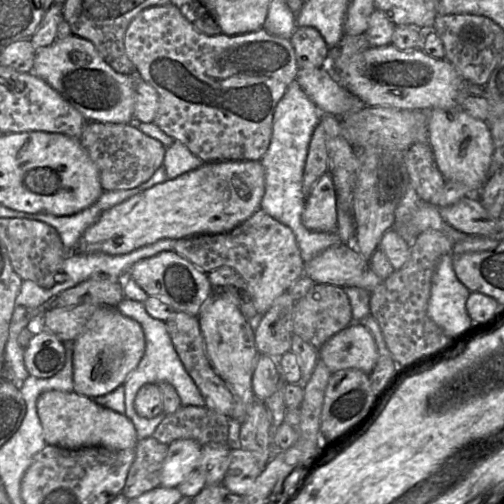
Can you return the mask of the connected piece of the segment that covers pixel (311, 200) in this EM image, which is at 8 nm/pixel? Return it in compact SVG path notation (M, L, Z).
M330 173L322 175L308 195L302 213L302 223L311 231L337 230L337 197Z

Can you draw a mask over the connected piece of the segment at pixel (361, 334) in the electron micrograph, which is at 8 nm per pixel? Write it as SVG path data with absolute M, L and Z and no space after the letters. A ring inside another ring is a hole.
M352 322L318 349L318 358L331 373L355 368L370 375L377 363L378 351L370 331L362 323Z

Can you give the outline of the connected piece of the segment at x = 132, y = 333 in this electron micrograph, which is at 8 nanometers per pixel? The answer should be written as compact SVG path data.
M99 306L90 316L82 333L74 340L73 391L95 398L123 385L145 351L140 324L122 315L116 307Z

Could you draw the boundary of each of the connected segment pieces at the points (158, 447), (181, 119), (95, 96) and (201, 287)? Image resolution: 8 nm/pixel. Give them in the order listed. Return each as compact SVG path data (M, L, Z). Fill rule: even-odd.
M152 436L138 440L134 460L121 491L128 500L160 486L167 452L168 445Z
M162 5L152 6L142 10L130 22L125 33L124 46L128 58L135 66L136 75L150 84L158 93L159 104L154 122L163 132L174 140L184 144L194 155L202 159L204 163L214 161L261 160L271 141L275 108L289 84L295 80L299 69L295 50L290 39L271 35L263 28L245 34L229 36L221 33L216 36L208 36L197 31L176 6Z
M72 34L37 50L32 73L56 90L88 121L115 124L130 124L135 121L136 75L115 71L86 39Z
M173 250L163 251L139 260L128 271L128 277L133 279L148 296L159 297L175 311L196 317L216 291L210 284L206 273Z

